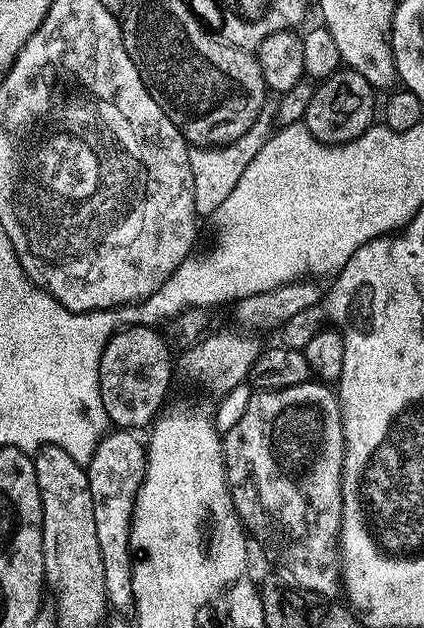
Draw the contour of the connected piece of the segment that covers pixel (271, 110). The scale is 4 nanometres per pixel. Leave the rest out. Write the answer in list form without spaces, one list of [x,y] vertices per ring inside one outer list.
[[[265,101],[258,120],[251,125],[248,132],[231,144],[218,147],[189,147],[188,157],[190,161],[191,175],[194,179],[195,210],[199,217],[211,217],[222,206],[223,200],[230,196],[238,184],[239,177],[246,172],[246,167],[254,160],[254,156],[265,146],[266,140],[274,132],[277,121],[277,105],[273,101]]]

